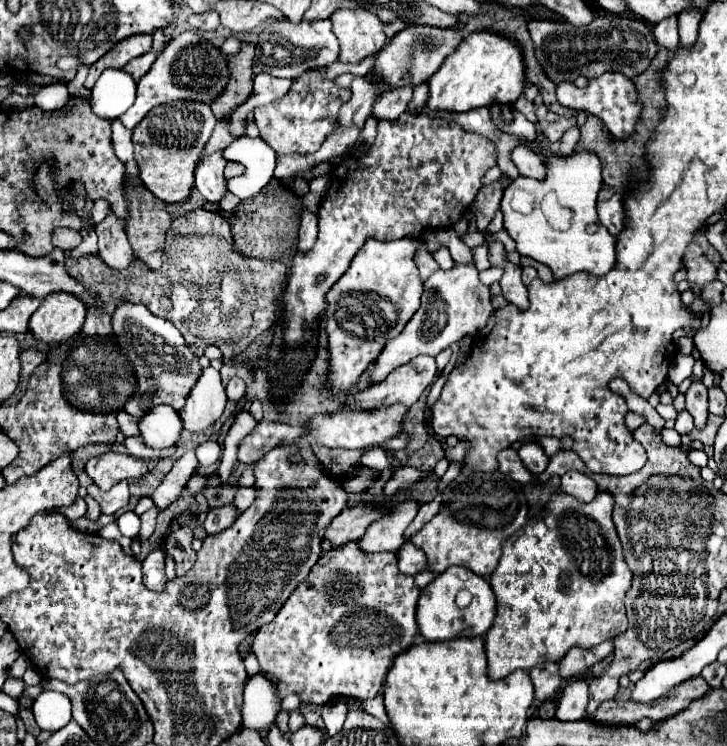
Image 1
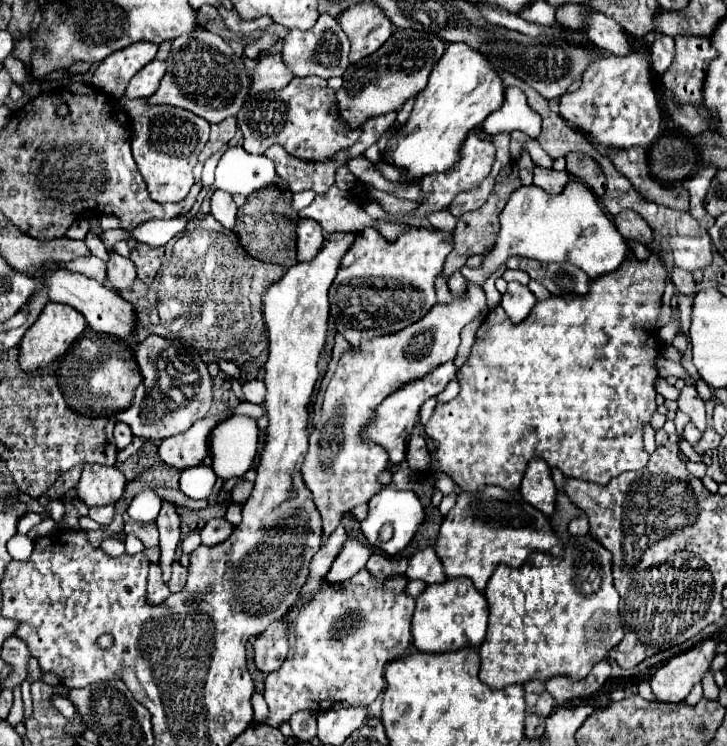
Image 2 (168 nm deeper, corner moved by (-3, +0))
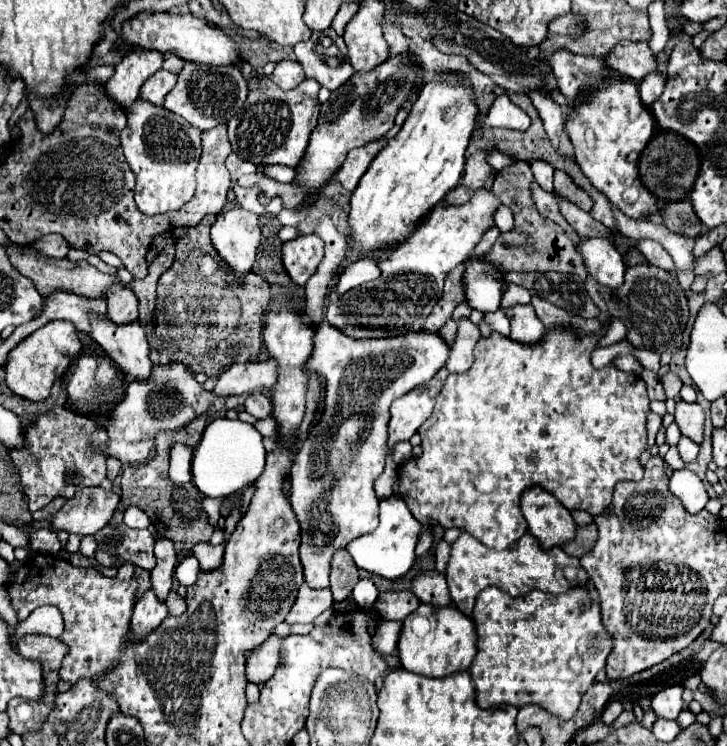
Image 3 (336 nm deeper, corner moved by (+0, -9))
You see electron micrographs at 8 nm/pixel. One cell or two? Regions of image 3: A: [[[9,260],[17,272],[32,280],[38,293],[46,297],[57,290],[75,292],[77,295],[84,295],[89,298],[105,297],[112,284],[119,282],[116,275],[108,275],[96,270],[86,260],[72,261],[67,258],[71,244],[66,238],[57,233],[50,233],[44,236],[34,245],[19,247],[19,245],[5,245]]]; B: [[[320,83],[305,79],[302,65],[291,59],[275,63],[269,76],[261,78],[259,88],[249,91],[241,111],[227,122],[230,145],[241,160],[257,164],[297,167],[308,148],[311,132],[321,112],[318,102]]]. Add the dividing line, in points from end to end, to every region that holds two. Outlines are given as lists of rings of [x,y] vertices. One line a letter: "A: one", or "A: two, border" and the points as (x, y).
A: two, border (32, 247), (52, 257), (66, 257)
B: two, border (266, 77), (283, 90), (289, 90), (305, 79)

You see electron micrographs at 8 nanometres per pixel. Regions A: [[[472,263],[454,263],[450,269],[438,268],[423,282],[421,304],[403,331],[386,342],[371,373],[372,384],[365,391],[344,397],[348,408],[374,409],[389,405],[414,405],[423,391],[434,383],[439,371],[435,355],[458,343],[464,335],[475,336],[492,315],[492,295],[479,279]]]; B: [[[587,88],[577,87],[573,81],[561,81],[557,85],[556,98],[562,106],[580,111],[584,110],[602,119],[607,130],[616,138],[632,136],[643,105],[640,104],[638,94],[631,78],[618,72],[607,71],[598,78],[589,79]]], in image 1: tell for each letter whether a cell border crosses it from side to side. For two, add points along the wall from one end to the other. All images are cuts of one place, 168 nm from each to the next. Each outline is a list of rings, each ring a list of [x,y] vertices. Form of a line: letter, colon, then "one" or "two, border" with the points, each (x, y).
A: two, border (434, 357), (427, 354), (418, 354), (408, 362), (396, 366), (380, 381), (372, 383)
B: one

